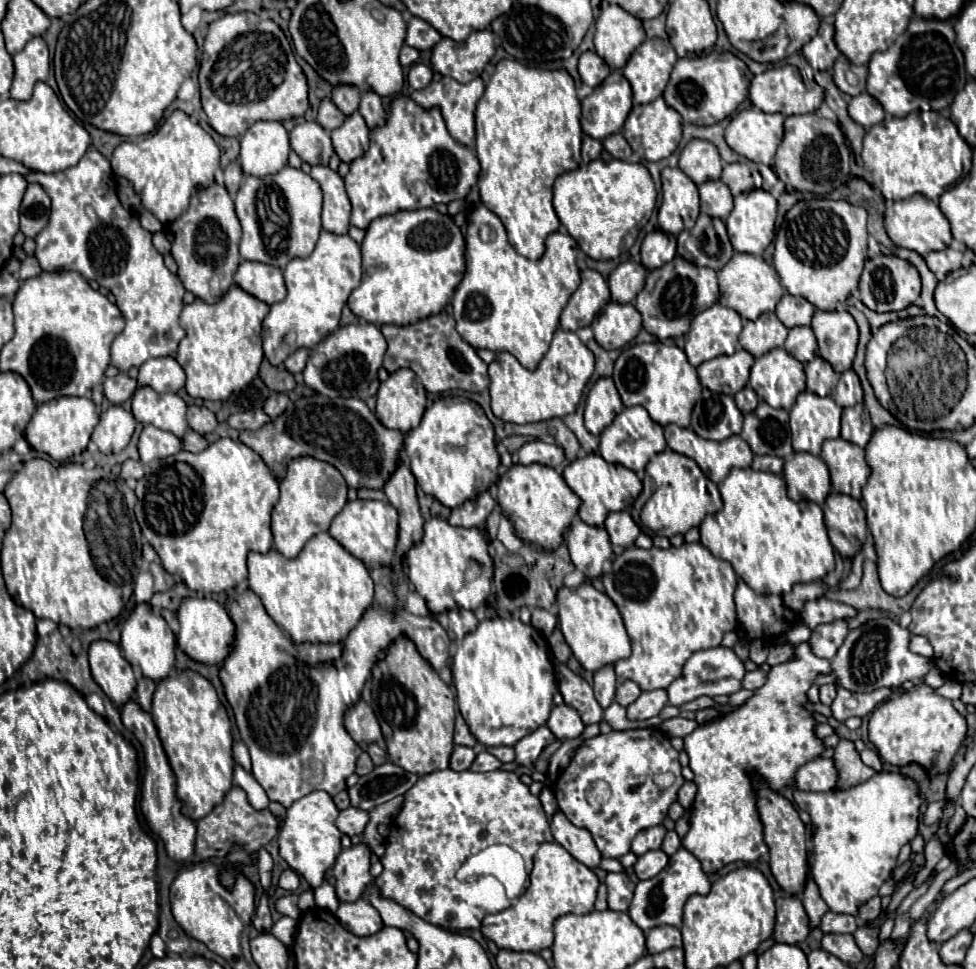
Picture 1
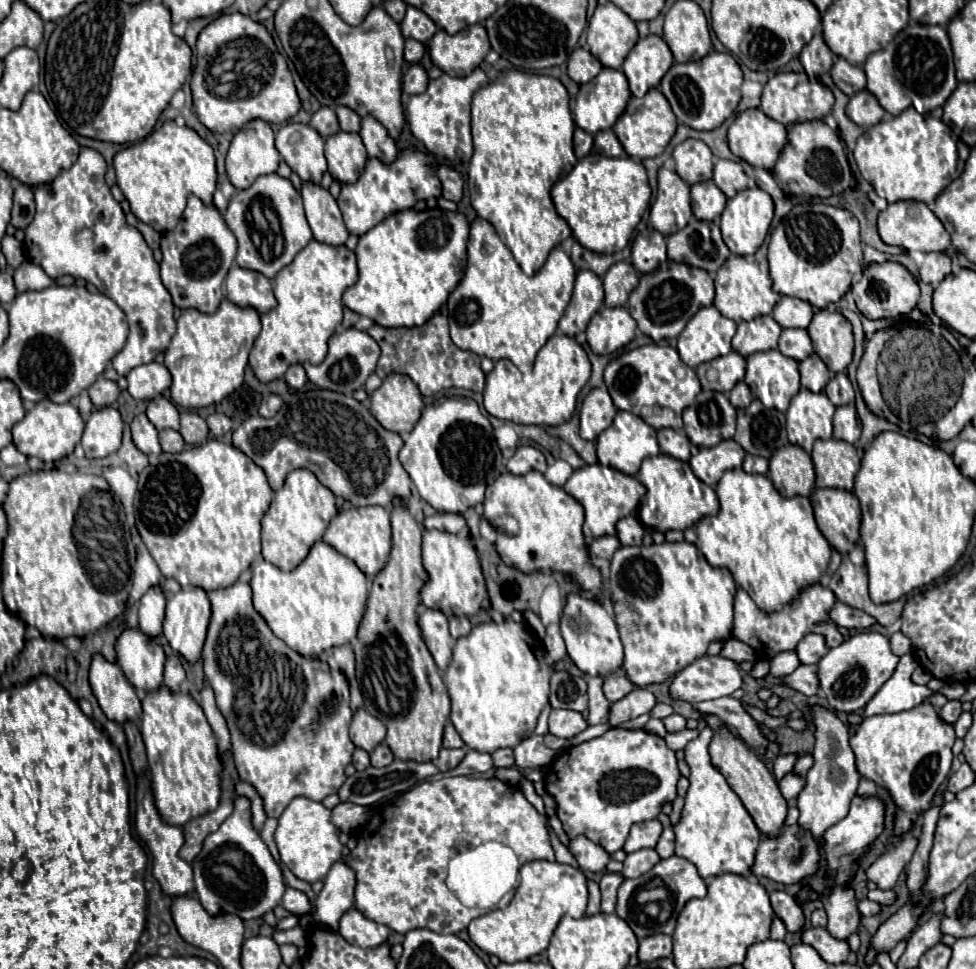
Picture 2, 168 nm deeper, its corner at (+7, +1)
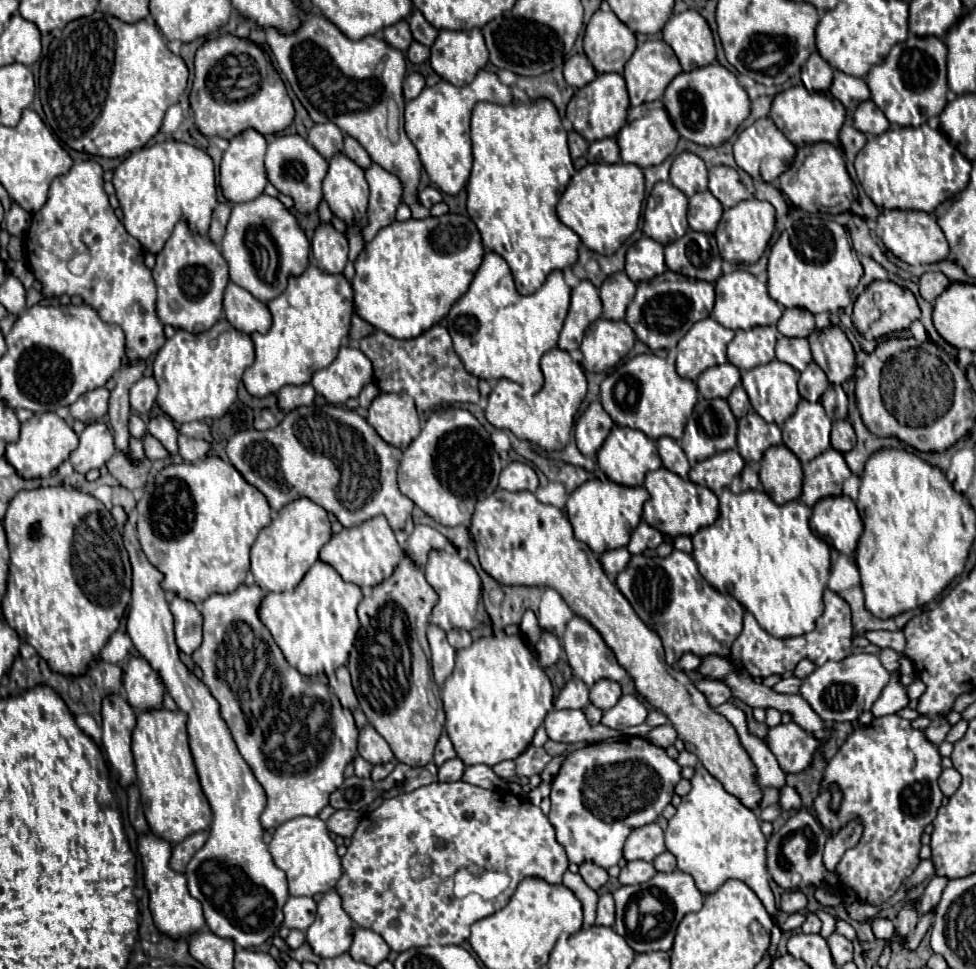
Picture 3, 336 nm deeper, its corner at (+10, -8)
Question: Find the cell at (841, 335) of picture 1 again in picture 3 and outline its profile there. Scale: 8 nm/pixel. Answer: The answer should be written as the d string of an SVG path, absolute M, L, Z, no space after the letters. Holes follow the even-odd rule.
M829 327L821 333L821 337L815 333L809 337L813 359L833 385L841 385L855 373L853 345L839 327Z

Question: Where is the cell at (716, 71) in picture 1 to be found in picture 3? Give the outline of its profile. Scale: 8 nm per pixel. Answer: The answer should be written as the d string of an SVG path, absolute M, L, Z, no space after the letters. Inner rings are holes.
M717 61L673 77L661 101L679 135L705 147L725 143L751 113L751 99L747 91L737 83L737 77Z

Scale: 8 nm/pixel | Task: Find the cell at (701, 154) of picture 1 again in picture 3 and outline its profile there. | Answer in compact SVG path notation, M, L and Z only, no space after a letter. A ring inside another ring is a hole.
M681 153L671 165L669 179L679 191L691 197L697 191L707 189L707 167L697 155Z

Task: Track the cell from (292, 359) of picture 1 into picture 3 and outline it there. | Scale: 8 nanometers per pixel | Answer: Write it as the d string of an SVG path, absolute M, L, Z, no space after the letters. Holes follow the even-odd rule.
M285 385L277 397L279 397L279 411L289 413L289 409L297 409L301 405L313 405L315 401L315 389L311 385Z

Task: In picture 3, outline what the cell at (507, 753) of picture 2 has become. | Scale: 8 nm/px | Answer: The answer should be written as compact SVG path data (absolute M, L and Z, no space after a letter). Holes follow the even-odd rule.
M501 761L493 767L493 771L503 779L511 779L515 777L515 761Z

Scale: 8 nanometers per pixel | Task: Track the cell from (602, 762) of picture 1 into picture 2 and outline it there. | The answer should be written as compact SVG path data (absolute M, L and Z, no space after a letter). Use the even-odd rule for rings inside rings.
M610 728L598 738L566 748L548 770L546 792L556 800L556 812L568 836L590 836L608 854L614 854L624 846L632 824L654 820L662 806L676 798L678 778L676 756L664 738L646 730ZM616 776L626 778L628 784L620 784L618 792L610 794L616 788Z

